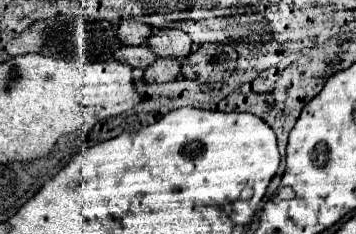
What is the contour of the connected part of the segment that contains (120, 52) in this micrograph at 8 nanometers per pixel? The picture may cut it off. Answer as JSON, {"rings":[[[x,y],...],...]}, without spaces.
{"rings":[[[121,46],[113,52],[113,58],[127,62],[133,68],[145,70],[157,56],[149,46]]]}

